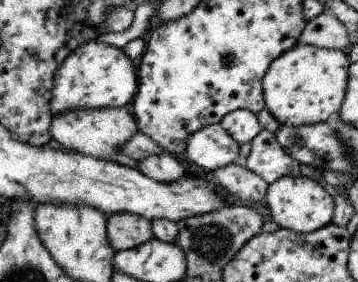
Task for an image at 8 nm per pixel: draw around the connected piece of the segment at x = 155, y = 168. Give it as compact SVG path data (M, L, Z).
M167 152L137 161L135 169L157 182L178 183L185 176L184 167Z

